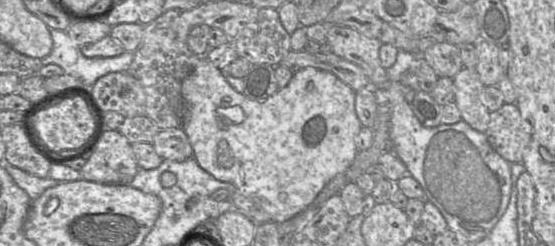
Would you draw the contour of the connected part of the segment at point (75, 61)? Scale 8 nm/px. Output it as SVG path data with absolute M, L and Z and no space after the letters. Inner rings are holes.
M52 29L53 47L51 52L41 59L42 65L59 65L64 73L78 78L82 85L91 88L102 76L112 72L127 72L134 52L125 51L119 56L108 58L85 57L66 31Z

